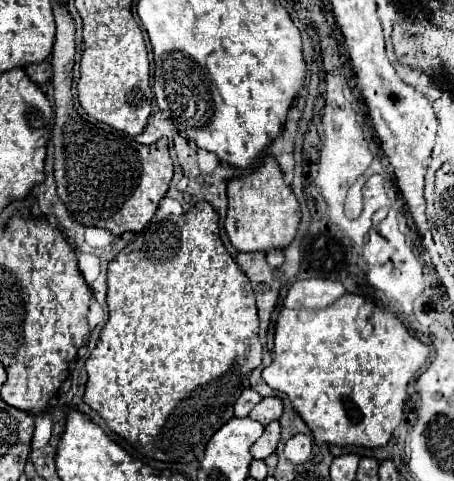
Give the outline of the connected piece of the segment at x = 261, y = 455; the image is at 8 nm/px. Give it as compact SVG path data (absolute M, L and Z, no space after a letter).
M272 421L270 425L266 425L264 433L260 435L258 441L254 441L254 445L250 447L250 453L254 459L266 459L268 455L274 453L276 445L280 441L280 423Z

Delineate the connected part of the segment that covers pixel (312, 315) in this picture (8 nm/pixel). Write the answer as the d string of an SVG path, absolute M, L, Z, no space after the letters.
M346 293L342 295L336 303L324 307L324 309L312 309L312 311L292 311L292 309L282 309L276 321L276 335L274 335L274 355L272 355L272 363L268 367L262 369L262 379L272 387L278 389L282 393L288 395L290 403L294 405L294 409L300 413L300 417L306 421L306 425L312 429L314 441L318 445L328 443L328 445L358 445L358 447L384 447L390 437L392 431L402 423L404 419L404 407L406 407L406 399L408 399L408 383L410 379L418 373L418 369L424 365L424 361L428 359L428 345L422 343L416 335L408 333L408 329L396 319L396 315L392 315L390 311L380 309L374 302L360 295L352 295Z

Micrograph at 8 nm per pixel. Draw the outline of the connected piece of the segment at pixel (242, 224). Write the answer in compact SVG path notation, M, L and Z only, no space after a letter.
M266 157L250 175L236 177L228 183L228 215L224 227L238 251L268 253L270 249L286 249L296 237L300 219L300 203L284 183L282 171L272 157Z

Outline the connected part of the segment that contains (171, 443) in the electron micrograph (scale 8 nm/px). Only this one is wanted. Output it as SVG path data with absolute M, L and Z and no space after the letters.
M200 201L194 205L192 211L184 215L168 215L164 219L148 223L148 227L138 233L138 237L128 243L110 263L108 263L108 311L110 319L100 331L100 339L92 355L86 359L86 373L88 373L88 385L84 393L84 401L102 415L102 419L108 423L108 427L124 437L134 449L138 449L142 455L158 459L158 461L180 461L180 463L190 463L194 459L204 457L204 447L208 439L228 421L234 417L232 407L240 393L244 391L244 381L246 375L262 363L262 345L258 339L258 313L256 313L256 303L254 303L254 293L250 287L248 277L236 261L230 257L226 251L222 239L220 239L220 229L218 229L218 213L208 201Z

